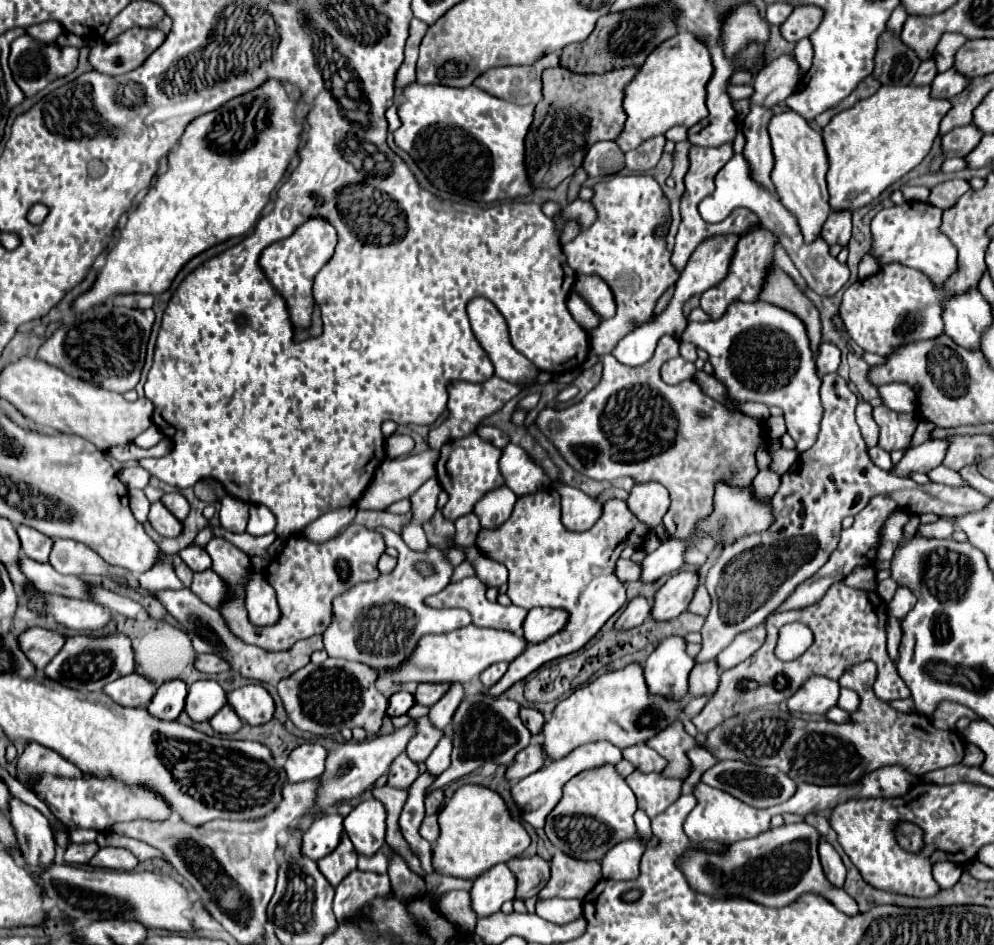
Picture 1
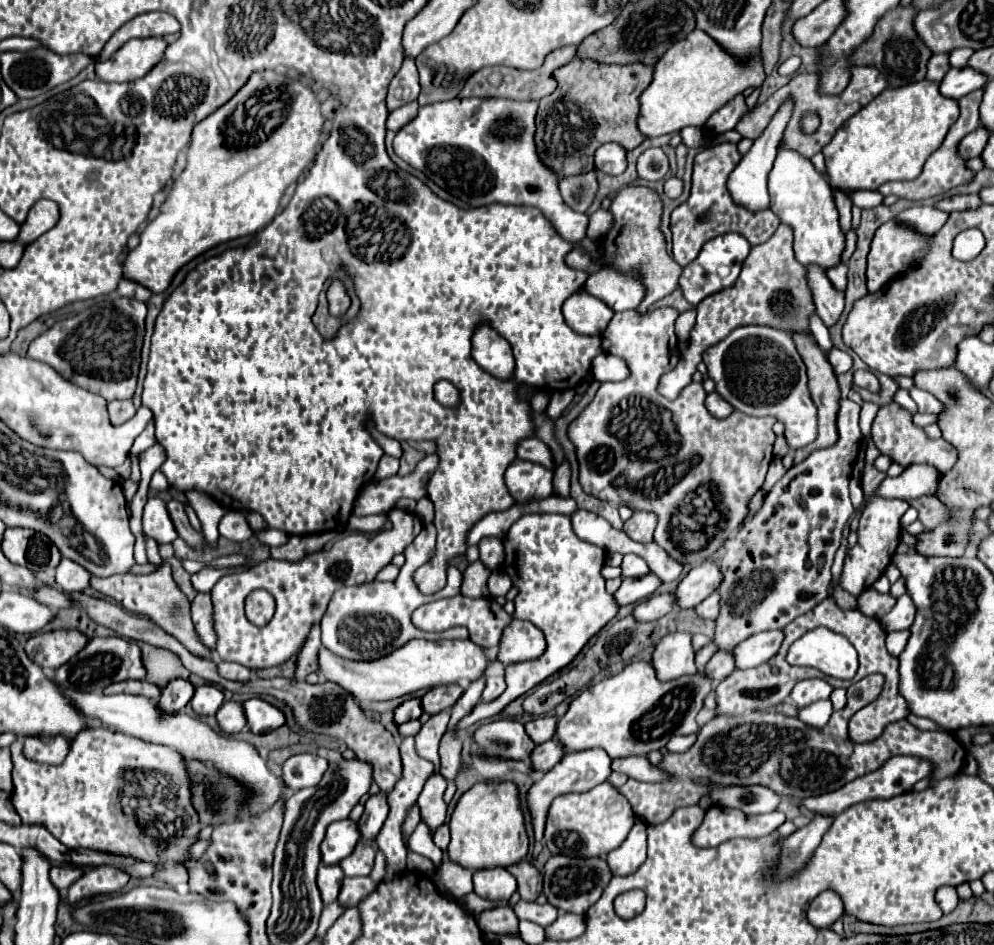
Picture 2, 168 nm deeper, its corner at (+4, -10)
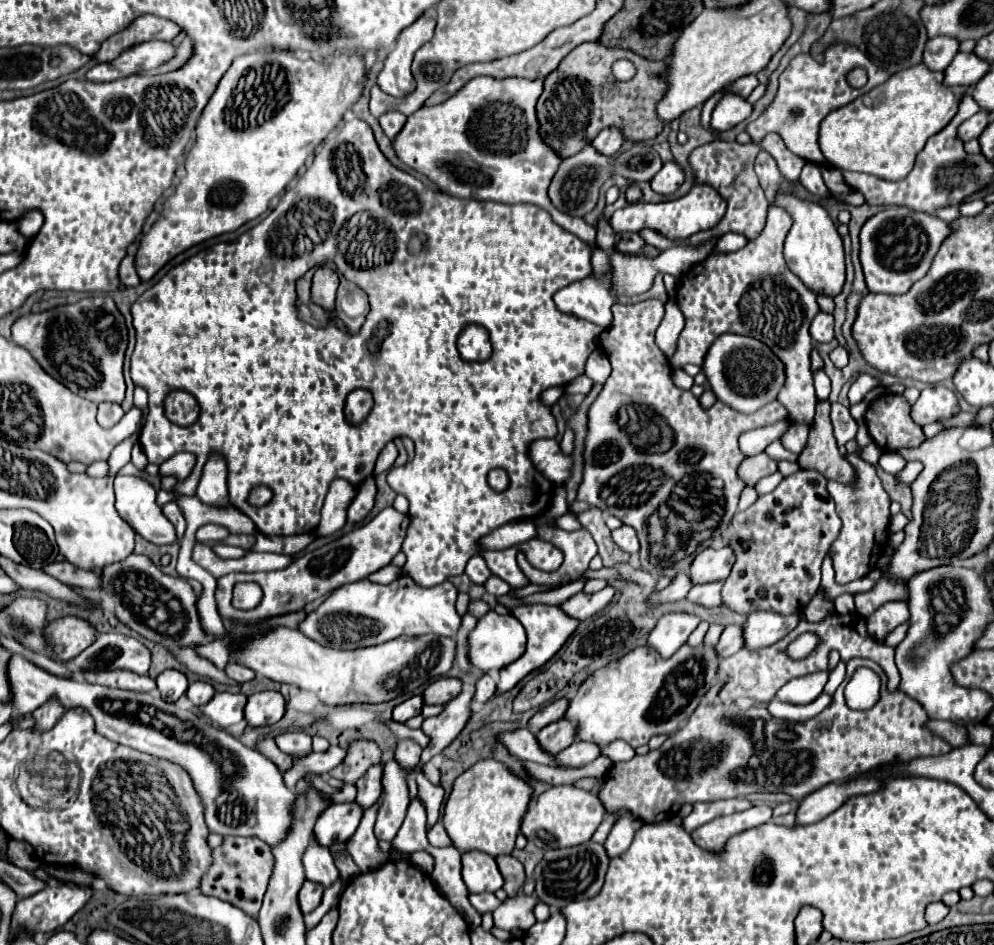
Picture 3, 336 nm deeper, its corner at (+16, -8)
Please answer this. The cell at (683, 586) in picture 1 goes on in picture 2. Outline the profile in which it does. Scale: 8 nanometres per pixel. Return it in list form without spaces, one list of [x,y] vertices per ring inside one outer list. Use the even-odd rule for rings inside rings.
[[[704,561],[692,567],[674,591],[676,607],[678,609],[696,607],[698,603],[704,601],[704,597],[712,595],[718,585],[720,585],[720,569],[716,567],[716,563]]]

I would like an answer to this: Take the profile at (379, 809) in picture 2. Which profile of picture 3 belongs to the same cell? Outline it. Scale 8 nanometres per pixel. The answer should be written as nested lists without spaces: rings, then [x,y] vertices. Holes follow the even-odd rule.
[[[384,763],[372,765],[372,767],[364,773],[364,777],[360,777],[360,781],[356,783],[356,787],[358,787],[358,797],[356,797],[356,801],[358,801],[364,809],[372,807],[372,805],[378,801],[380,793],[382,793],[382,771],[384,771]]]

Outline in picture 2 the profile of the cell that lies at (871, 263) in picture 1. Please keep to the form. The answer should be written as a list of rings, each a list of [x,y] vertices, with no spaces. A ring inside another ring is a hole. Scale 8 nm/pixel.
[[[892,221],[884,223],[876,231],[868,253],[868,291],[878,291],[888,283],[888,279],[900,275],[900,271],[920,263],[920,255],[924,255],[928,239],[930,237],[912,235],[912,231],[900,231]]]

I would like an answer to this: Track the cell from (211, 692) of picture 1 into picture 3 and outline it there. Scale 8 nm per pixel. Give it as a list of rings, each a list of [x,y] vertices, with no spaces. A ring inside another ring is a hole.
[[[194,681],[194,683],[188,687],[186,697],[188,697],[196,707],[202,707],[202,705],[206,705],[206,701],[212,699],[214,693],[216,693],[216,691],[214,691],[214,687],[212,687],[208,681]]]

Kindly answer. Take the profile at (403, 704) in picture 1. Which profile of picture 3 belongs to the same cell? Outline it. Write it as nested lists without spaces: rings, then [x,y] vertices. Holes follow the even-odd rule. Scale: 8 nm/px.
[[[422,695],[410,697],[408,701],[400,703],[400,705],[394,709],[394,721],[398,721],[398,723],[406,723],[410,717],[420,715],[422,707],[424,707],[424,699],[422,699]]]

